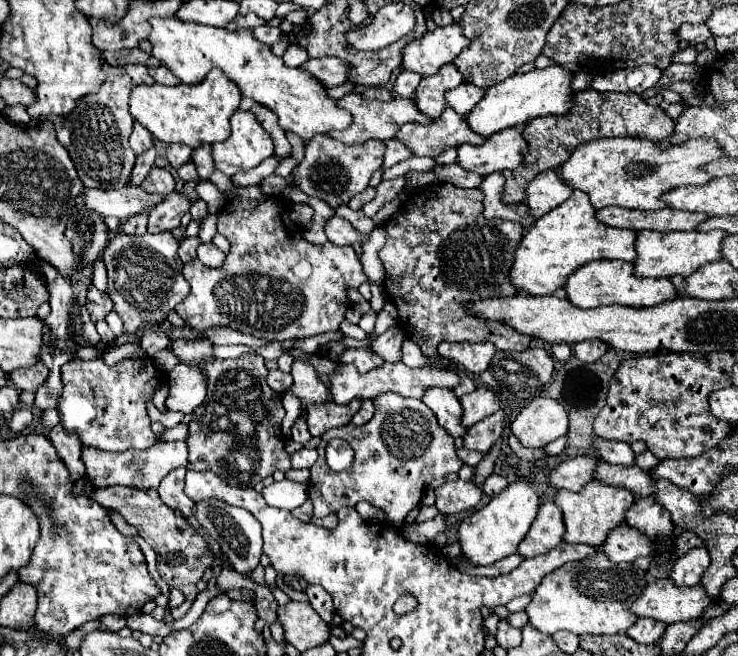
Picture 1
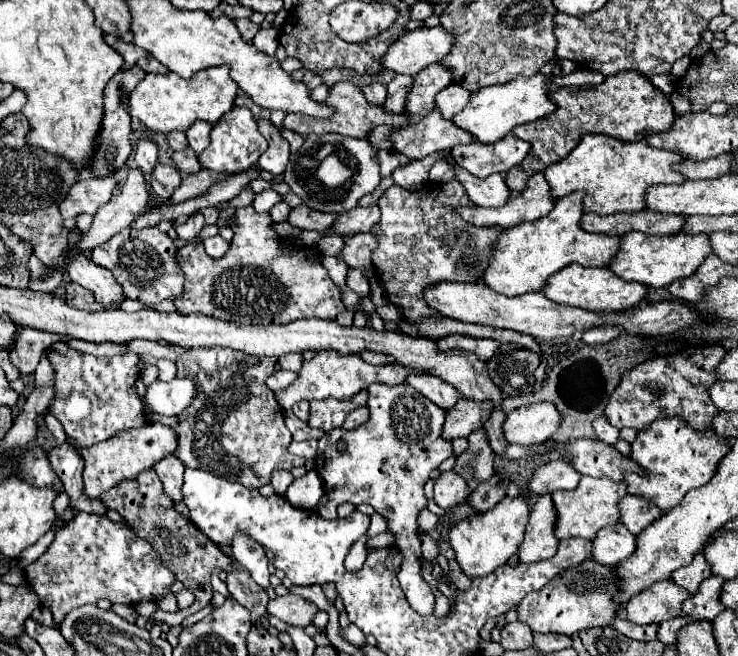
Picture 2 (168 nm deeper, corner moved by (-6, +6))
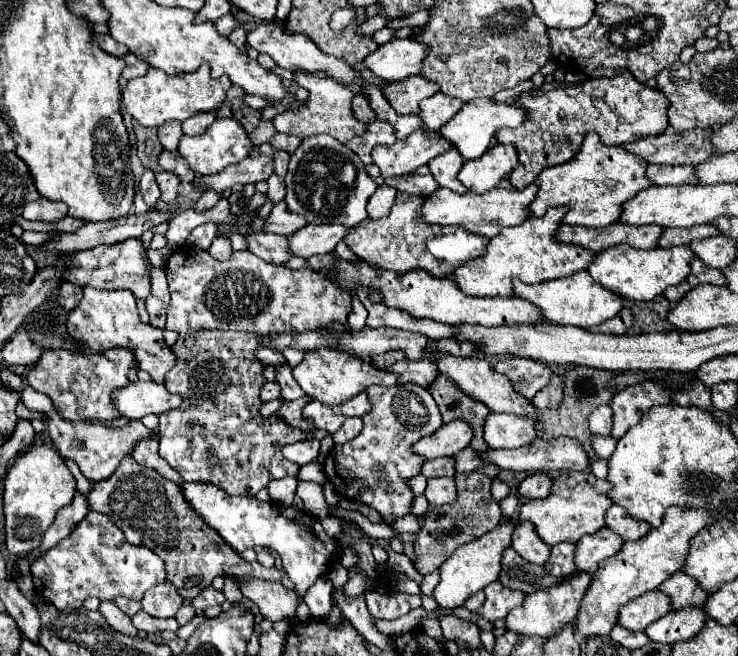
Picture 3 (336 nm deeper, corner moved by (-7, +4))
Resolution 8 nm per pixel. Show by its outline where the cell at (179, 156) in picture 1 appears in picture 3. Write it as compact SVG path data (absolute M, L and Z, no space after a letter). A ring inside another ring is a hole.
M171 121L169 125L163 125L157 129L159 131L159 141L167 151L175 151L179 147L179 139L181 139L181 123Z

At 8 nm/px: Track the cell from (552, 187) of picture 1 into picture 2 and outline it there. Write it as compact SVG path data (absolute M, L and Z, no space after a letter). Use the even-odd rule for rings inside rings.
M536 173L528 179L528 185L522 193L512 195L508 203L502 207L454 207L458 215L476 227L490 227L498 225L502 229L520 225L524 221L540 219L542 215L550 213L554 207L554 201L548 195L548 183L542 173Z

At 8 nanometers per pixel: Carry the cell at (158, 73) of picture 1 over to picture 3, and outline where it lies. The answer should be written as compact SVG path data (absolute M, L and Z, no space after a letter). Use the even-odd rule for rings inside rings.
M127 53L125 57L125 69L123 69L123 77L125 79L135 79L135 77L143 77L143 75L147 75L147 71L151 69L151 65L149 63L143 63L139 57L135 57L133 53Z

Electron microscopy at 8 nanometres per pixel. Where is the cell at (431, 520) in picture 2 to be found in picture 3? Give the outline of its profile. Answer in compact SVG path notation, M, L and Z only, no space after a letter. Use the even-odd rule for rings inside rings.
M407 515L407 517L401 517L399 521L395 521L395 531L397 533L403 533L403 531L419 531L419 517L417 515Z

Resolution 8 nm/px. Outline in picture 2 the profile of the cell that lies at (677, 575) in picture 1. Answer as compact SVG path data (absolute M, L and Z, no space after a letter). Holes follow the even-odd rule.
M700 551L700 553L696 553L696 557L694 557L694 561L692 561L690 565L676 569L670 579L672 579L676 585L684 587L690 595L694 595L694 593L698 591L698 585L700 585L704 579L708 579L708 577L710 577L710 567L708 567L706 559L702 557L702 551Z

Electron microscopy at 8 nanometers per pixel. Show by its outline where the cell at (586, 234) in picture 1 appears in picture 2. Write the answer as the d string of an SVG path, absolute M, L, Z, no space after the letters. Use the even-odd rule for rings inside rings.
M570 193L558 199L548 215L506 229L492 247L488 269L482 273L484 285L500 295L516 297L530 291L542 291L548 277L570 263L582 267L606 267L620 249L620 237L586 233L580 227L580 217L580 193Z

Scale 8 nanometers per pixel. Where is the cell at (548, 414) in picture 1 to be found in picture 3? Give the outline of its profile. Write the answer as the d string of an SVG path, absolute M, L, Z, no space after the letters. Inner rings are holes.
M489 413L483 437L491 449L517 449L537 439L535 421L511 413Z

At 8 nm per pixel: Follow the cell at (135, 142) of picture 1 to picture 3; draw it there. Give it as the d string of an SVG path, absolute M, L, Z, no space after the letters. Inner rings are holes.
M145 169L145 173L143 173L143 177L139 179L139 189L141 189L141 195L143 195L143 201L149 205L149 207L153 207L155 205L155 201L159 199L159 185L157 185L157 181L155 181L155 173L151 171L151 169Z

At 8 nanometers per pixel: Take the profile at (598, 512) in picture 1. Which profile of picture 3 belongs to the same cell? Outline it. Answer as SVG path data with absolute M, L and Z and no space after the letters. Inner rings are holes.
M563 473L555 479L549 497L529 501L519 509L519 521L531 521L539 537L551 547L561 541L577 543L583 535L595 533L605 527L605 513L613 505L609 491L611 483L607 479L595 477L593 473Z

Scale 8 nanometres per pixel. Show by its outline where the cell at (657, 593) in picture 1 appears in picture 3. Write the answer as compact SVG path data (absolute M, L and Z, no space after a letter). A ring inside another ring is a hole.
M647 591L645 595L631 599L621 611L619 611L619 625L631 629L631 631L643 631L663 615L671 611L671 597L663 591Z

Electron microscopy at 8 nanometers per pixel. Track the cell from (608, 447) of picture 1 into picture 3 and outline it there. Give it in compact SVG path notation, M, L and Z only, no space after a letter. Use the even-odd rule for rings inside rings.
M603 405L603 407L595 409L595 413L591 413L589 429L591 429L593 435L609 437L611 435L611 427L613 427L613 411L611 411L609 405Z

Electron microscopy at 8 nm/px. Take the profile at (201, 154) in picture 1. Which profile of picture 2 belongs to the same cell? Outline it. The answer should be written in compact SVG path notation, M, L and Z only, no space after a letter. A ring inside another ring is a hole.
M192 123L188 129L186 129L186 139L188 139L188 145L196 151L196 153L202 153L204 147L208 147L208 137L210 137L210 129L212 125L210 123Z

